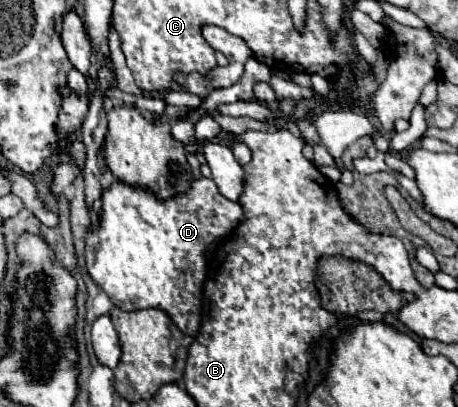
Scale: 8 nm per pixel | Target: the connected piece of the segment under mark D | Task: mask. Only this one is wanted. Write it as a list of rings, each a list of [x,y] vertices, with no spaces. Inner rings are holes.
[[[201,177],[201,179],[193,179],[189,183],[189,189],[181,195],[173,195],[169,199],[157,199],[157,195],[153,195],[149,189],[143,187],[135,187],[135,185],[127,185],[123,181],[115,181],[109,189],[103,191],[101,195],[101,219],[97,223],[93,223],[85,235],[85,263],[87,263],[87,271],[93,277],[93,281],[111,297],[113,305],[117,305],[123,311],[135,311],[135,309],[145,309],[145,307],[155,307],[155,309],[163,309],[171,315],[173,323],[187,335],[197,335],[199,331],[199,323],[201,323],[201,295],[203,295],[203,283],[205,283],[205,275],[207,275],[207,249],[213,241],[217,241],[219,237],[229,235],[237,223],[243,219],[243,209],[239,203],[233,203],[229,199],[225,199],[219,191],[217,185],[213,183],[213,179]]]

